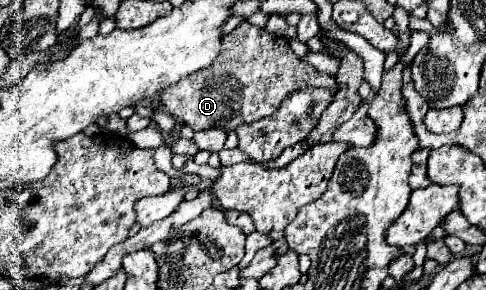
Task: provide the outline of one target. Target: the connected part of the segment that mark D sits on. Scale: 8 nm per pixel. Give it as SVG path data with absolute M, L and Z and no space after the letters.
M242 23L240 27L236 27L230 35L226 35L222 39L222 53L214 59L214 63L208 69L190 73L188 77L184 77L184 81L178 81L176 85L170 85L162 93L162 103L170 111L172 117L182 119L194 131L204 131L204 129L212 129L212 127L218 127L224 131L234 131L238 125L252 123L252 121L272 115L280 107L280 101L284 101L284 97L288 97L290 93L304 89L304 87L334 89L334 87L338 87L338 83L334 77L330 77L326 73L318 73L312 65L300 61L294 55L294 51L288 47L288 39L270 35L268 31L258 29L250 23Z

